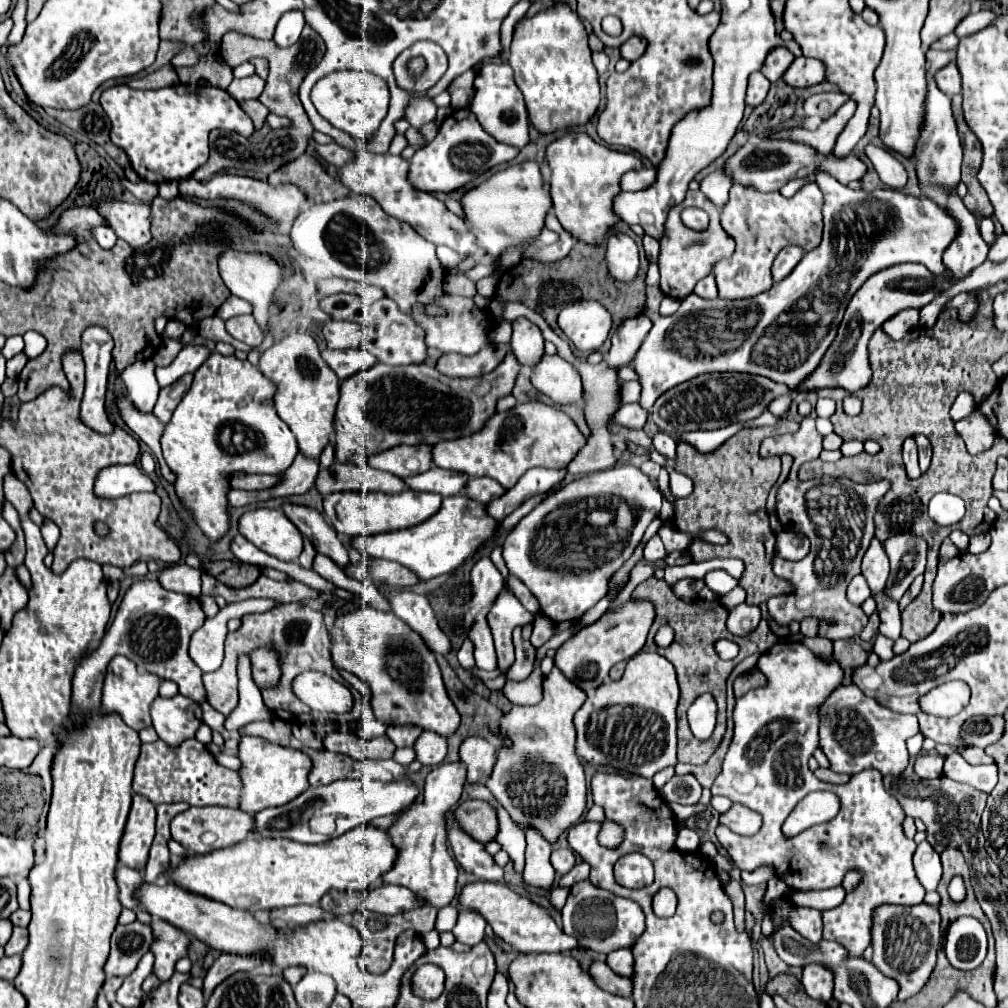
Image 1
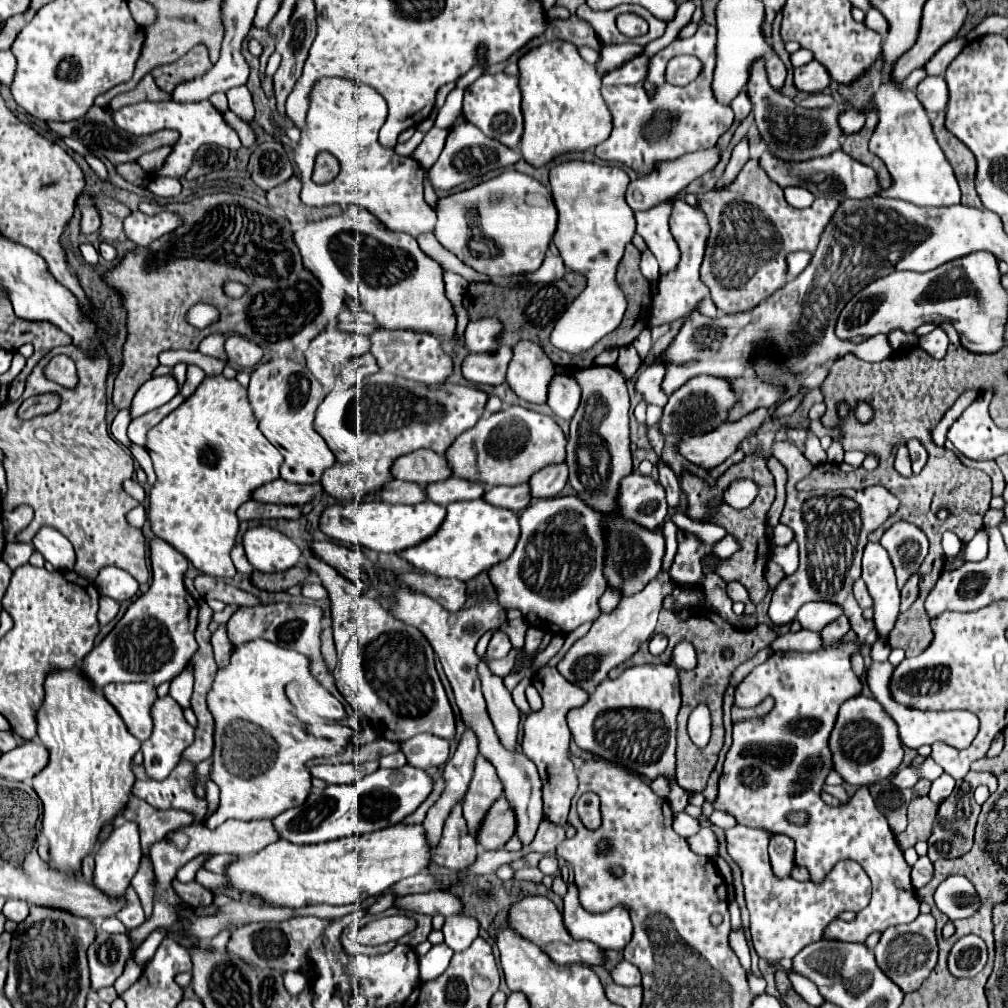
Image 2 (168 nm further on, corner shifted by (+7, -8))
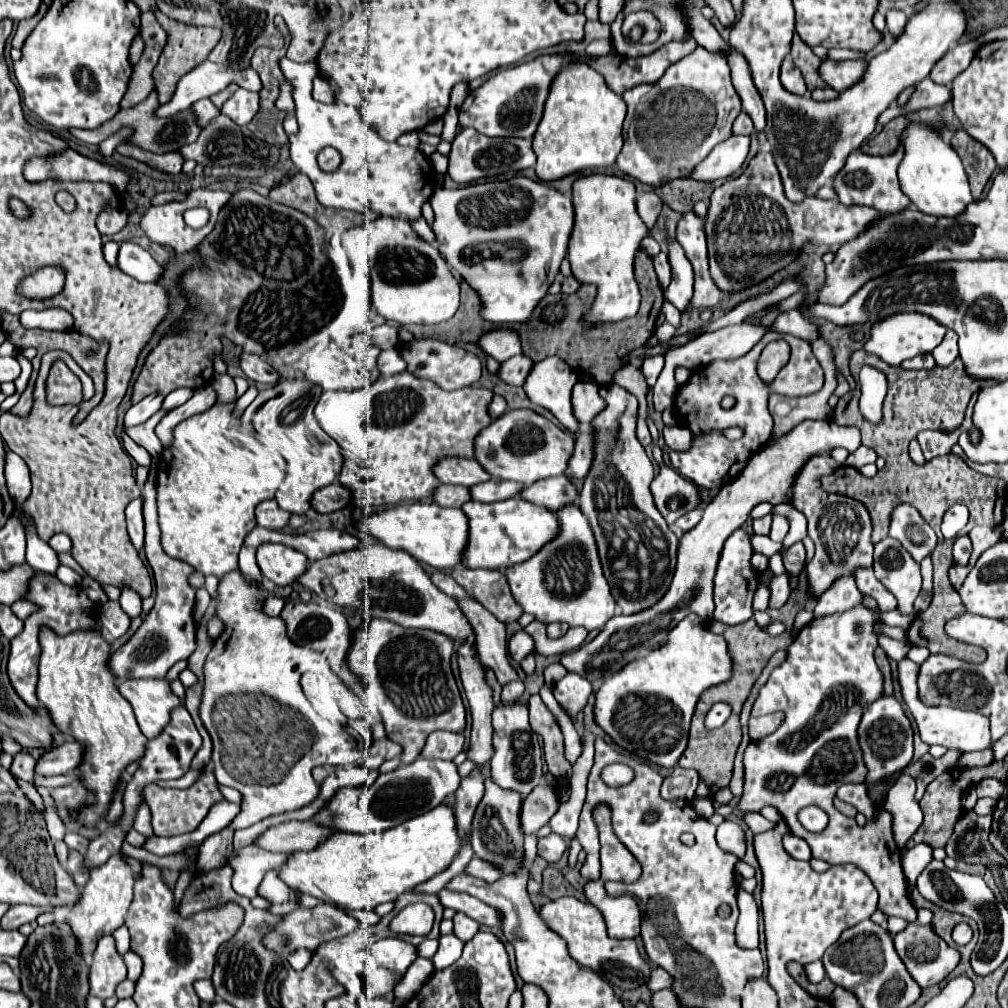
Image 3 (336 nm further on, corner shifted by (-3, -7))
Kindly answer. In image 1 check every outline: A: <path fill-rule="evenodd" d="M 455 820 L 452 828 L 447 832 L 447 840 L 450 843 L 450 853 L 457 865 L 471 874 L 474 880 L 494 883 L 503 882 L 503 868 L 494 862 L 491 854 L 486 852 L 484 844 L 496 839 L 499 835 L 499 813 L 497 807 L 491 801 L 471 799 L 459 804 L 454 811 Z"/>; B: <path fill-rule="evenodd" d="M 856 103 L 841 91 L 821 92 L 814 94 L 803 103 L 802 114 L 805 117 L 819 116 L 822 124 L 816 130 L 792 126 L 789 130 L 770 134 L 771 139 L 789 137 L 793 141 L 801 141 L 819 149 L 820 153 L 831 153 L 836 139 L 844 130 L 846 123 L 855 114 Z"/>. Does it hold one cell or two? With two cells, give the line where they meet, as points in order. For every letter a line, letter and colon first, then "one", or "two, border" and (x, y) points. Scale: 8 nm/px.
A: two, border (457, 821), (463, 829), (483, 844)
B: two, border (848, 98), (830, 116), (822, 119)

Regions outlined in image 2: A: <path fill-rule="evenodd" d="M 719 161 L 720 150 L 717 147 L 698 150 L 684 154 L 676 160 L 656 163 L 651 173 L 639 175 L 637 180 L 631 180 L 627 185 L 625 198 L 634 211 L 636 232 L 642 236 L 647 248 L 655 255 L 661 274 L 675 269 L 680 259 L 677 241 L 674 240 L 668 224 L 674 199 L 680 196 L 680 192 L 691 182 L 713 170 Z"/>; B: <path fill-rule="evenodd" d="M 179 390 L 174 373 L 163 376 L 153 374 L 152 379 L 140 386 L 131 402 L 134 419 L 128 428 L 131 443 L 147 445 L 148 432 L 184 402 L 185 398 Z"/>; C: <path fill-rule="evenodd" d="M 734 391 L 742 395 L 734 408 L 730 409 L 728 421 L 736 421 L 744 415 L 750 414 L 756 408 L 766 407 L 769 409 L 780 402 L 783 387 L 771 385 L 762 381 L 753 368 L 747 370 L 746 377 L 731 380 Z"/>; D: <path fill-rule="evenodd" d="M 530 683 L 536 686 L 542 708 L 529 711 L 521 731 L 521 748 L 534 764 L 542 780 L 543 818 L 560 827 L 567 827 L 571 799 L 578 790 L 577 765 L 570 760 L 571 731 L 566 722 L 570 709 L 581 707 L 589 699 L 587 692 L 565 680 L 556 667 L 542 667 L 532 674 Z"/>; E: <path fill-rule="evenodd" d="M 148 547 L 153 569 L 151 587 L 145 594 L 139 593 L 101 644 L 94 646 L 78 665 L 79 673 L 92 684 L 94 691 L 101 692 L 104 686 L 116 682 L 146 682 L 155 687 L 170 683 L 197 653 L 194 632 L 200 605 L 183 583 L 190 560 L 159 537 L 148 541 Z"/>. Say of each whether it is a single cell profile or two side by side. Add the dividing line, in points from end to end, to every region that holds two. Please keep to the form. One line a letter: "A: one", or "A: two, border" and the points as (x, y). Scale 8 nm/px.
A: two, border (674, 198), (668, 197), (647, 209), (634, 211)
B: two, border (179, 392), (164, 404), (134, 419)
C: one
D: one
E: one

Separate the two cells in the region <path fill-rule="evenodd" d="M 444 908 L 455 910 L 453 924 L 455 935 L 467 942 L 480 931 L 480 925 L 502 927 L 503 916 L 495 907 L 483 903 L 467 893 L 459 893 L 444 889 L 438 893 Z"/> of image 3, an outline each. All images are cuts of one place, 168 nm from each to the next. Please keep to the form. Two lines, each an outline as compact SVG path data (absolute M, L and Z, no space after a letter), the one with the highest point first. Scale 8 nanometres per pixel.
M444 888L439 891L438 895L444 908L463 912L480 925L502 927L503 916L500 912L480 899L467 895L467 893L449 891Z
M456 912L452 921L454 924L453 932L455 932L455 935L461 941L469 941L469 939L474 938L474 935L480 931L480 924L468 915L464 915L463 912Z

